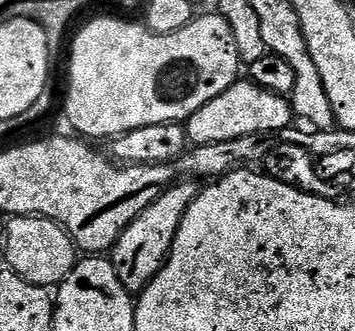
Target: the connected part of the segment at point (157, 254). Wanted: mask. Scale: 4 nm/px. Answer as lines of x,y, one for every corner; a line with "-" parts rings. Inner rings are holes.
181,179
172,185
147,211
143,211
134,221
119,235
119,239
113,244
111,260
115,267
115,275
119,275
119,283
127,287
127,291
134,295
140,295
148,285
159,275
159,271
165,266
165,260
169,258
171,247
175,243
175,235
183,223
183,215
187,215
187,207
197,198
199,185
193,179

